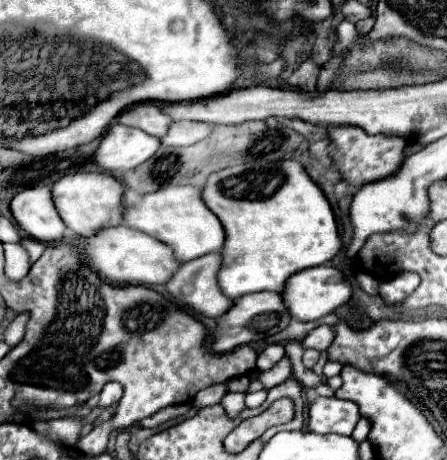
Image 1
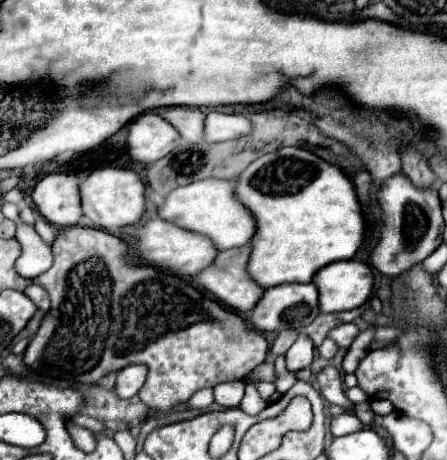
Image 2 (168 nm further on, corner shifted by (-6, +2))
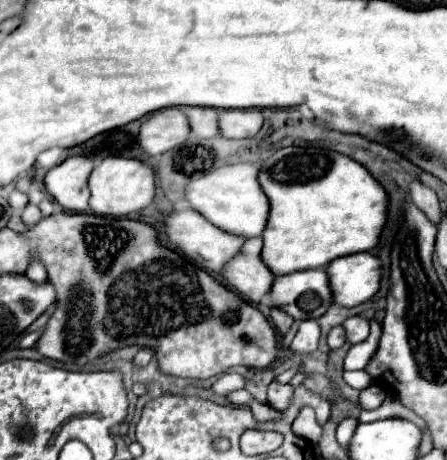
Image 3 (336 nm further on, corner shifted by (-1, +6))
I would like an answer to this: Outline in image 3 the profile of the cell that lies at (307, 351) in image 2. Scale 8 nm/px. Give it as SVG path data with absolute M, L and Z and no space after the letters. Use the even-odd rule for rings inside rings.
M303 320L299 324L299 330L291 342L291 350L297 354L311 354L317 350L317 340L321 336L321 328L317 320Z

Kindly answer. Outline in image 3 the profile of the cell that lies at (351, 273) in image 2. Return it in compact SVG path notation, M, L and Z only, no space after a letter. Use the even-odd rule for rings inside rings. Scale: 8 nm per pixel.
M369 252L333 260L327 274L333 286L333 302L347 308L371 300L379 292L383 276L381 260Z

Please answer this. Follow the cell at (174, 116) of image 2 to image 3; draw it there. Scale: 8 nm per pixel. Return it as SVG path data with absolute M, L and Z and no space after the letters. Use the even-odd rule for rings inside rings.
M183 108L189 116L193 134L199 138L219 136L217 132L217 110L213 108Z

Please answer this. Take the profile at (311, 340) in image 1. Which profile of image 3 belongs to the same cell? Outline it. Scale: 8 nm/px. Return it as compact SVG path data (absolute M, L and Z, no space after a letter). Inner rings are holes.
M351 316L343 322L345 332L347 332L347 342L357 344L363 342L369 336L369 320L363 316Z

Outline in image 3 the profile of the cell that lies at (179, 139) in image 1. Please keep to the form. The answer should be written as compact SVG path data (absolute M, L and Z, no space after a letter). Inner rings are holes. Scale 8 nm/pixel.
M229 110L221 114L221 132L225 138L251 138L263 126L261 110Z

